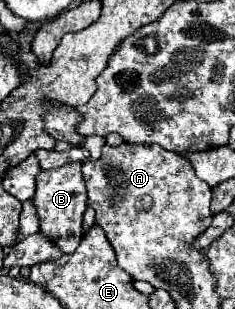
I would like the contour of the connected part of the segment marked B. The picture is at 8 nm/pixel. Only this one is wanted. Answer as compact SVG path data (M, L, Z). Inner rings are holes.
M67 163L59 169L41 171L37 177L33 203L37 207L41 231L49 235L63 253L73 253L83 237L83 213L87 207L87 189L81 173L81 163Z

